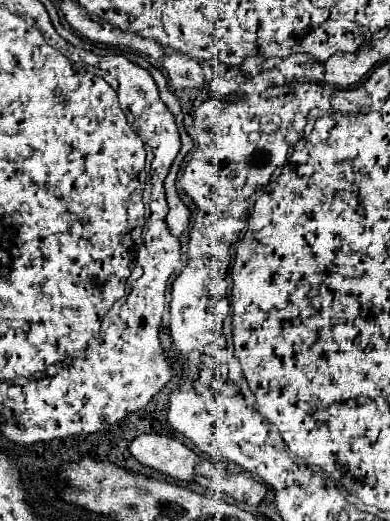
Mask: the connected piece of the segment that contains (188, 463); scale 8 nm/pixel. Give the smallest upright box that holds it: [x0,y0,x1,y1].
[129,435,227,481]

